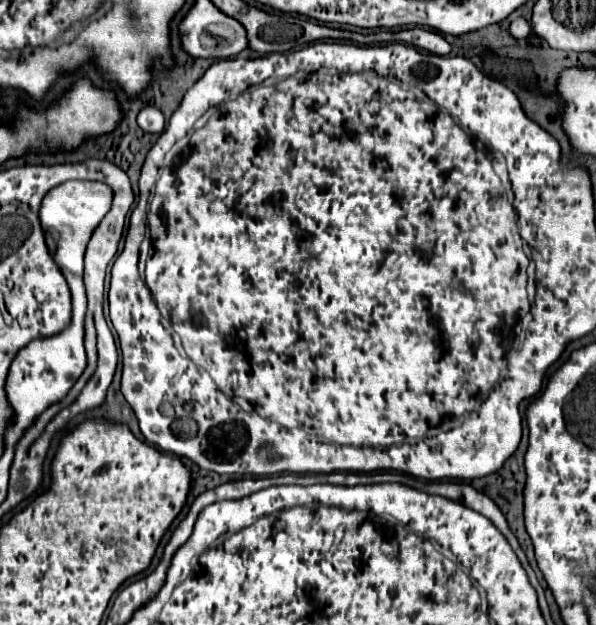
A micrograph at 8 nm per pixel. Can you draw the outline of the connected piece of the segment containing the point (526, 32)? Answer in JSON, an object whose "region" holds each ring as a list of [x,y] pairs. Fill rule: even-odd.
{"region":[[[516,18],[512,24],[510,24],[510,34],[516,38],[516,40],[522,40],[522,38],[528,38],[532,34],[530,30],[530,24],[524,20],[524,18]]]}

